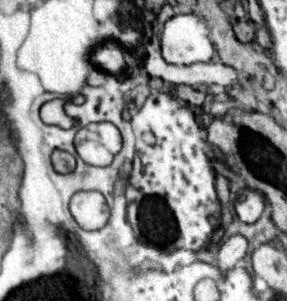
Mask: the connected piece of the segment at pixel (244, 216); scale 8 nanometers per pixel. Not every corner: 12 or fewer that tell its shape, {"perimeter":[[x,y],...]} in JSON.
{"perimeter":[[238,193],[236,213],[244,223],[254,223],[266,203],[260,193]]}

